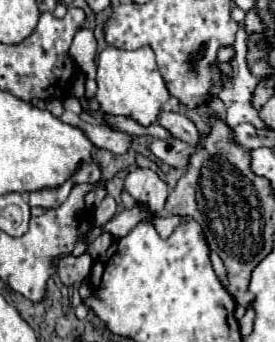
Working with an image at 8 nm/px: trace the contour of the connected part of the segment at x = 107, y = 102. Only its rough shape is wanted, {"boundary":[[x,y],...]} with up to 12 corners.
{"boundary":[[151,47],[97,59],[105,115],[149,127],[169,91]]}

